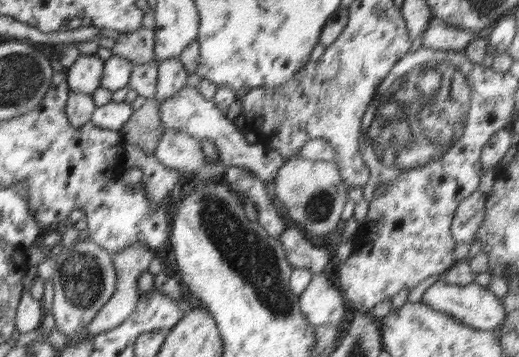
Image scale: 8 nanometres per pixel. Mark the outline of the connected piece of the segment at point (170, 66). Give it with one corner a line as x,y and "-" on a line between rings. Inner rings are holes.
178,58
162,60
158,65
158,82
153,99
157,103
169,100
185,87
188,72

